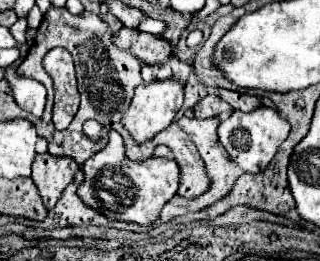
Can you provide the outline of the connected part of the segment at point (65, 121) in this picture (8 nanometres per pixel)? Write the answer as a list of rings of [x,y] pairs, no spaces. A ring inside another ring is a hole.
[[[52,48],[44,56],[44,70],[54,80],[54,90],[56,90],[56,104],[52,114],[54,126],[58,130],[66,130],[80,106],[76,70],[70,52],[64,48]]]

